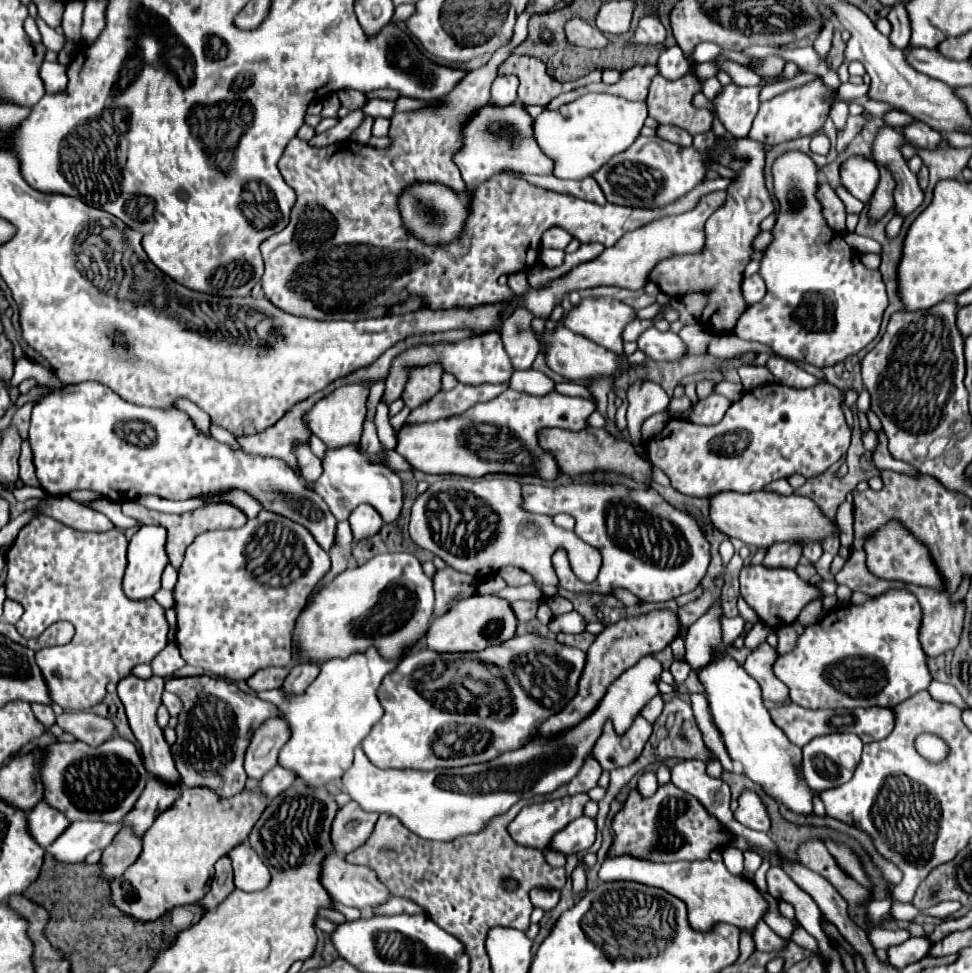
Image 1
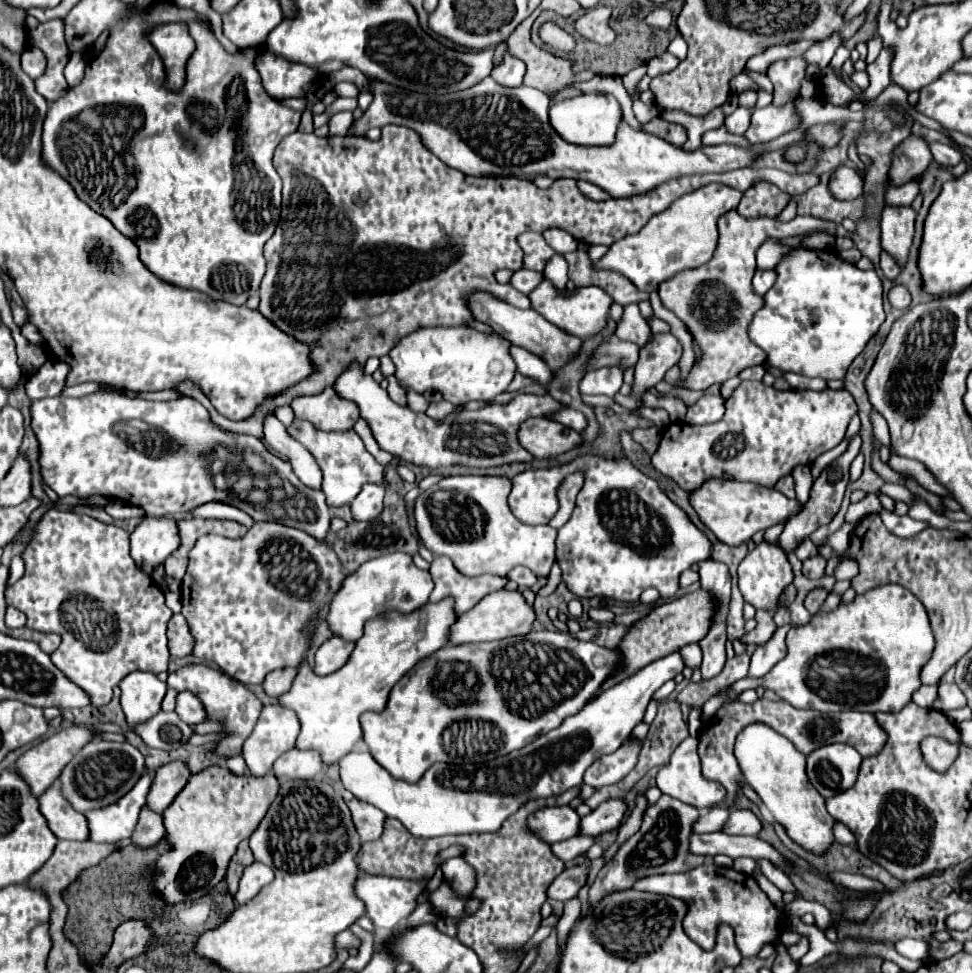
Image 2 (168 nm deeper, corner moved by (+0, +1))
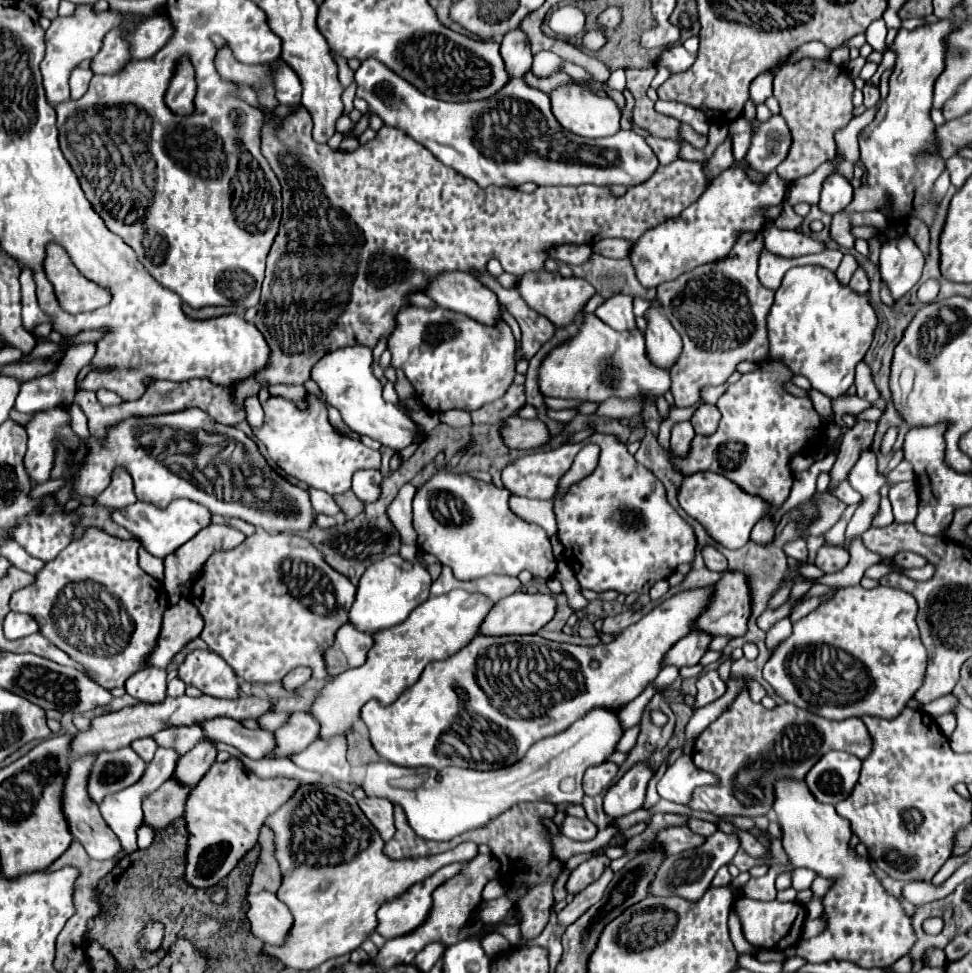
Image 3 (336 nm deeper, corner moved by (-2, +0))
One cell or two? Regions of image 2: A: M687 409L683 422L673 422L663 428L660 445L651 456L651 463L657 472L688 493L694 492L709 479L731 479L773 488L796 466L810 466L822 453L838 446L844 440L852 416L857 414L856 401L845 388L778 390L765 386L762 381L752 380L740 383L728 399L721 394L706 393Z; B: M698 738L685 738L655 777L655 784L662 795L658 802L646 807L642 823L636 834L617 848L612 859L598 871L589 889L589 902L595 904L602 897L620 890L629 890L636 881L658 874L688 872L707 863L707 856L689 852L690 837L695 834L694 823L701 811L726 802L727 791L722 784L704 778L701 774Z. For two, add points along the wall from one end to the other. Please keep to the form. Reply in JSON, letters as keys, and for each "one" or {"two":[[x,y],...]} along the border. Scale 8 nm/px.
{"A":{"two":[[725,399],[723,402],[723,416],[717,421],[705,424],[691,424],[683,421]]},"B":{"two":[[662,793],[667,793],[670,796],[694,805],[700,811]]}}

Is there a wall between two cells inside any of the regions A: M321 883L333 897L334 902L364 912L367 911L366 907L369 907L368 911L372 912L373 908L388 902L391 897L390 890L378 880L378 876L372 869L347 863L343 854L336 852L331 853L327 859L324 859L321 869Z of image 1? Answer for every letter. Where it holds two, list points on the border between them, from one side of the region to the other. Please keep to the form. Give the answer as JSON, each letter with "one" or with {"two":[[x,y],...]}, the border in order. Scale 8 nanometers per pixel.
{"A":"one"}

